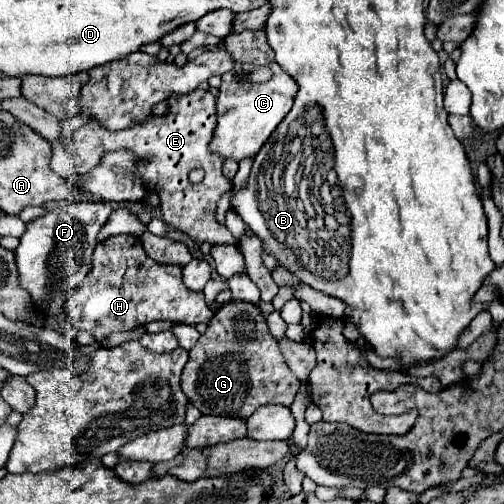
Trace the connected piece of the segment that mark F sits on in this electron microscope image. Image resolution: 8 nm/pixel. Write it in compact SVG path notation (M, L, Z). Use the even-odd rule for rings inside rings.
M71 202L27 224L21 244L15 250L19 286L29 292L35 312L43 316L47 326L67 324L67 316L63 316L67 292L77 288L83 278L87 278L87 272L91 272L91 254L97 246L97 234L105 226L111 210L107 202Z

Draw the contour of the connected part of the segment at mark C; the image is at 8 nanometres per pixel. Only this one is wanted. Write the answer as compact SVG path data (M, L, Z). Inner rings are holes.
M245 30L241 34L229 34L225 38L225 44L235 58L235 66L233 70L221 76L221 88L217 98L217 126L209 148L215 156L223 160L241 162L245 158L255 158L255 154L273 134L277 124L291 110L297 92L297 82L273 60L273 50L267 44L263 30ZM259 66L269 66L273 70L273 78L265 82L253 82L251 76Z

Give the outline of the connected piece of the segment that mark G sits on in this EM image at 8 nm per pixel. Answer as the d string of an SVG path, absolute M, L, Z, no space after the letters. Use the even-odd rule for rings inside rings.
M237 300L223 304L215 312L215 316L207 326L207 332L189 350L189 360L181 374L181 390L187 394L193 406L201 410L201 414L235 416L235 418L249 418L263 404L291 406L299 390L299 384L301 384L299 378L293 376L291 368L287 368L287 362L283 360L283 354L279 352L277 340L269 334L261 310L251 302L237 302Z

